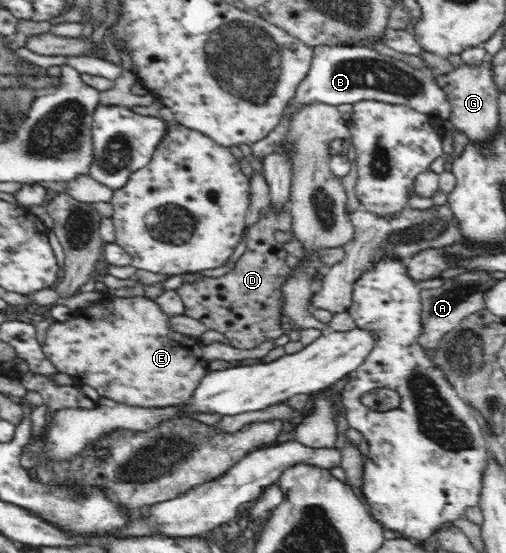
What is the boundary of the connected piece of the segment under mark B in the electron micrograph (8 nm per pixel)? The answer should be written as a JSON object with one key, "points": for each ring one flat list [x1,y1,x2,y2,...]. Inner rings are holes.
{"points":[[327,46,313,48,313,58,308,75,300,82,295,96,289,102,280,123,259,142,252,145,253,158,265,158,275,153,288,131,290,116,303,105,325,103,333,106,352,104,362,100,401,104,411,107,418,113,427,114,439,120,451,116,451,105,447,95,433,79,429,68,416,69,411,65,363,46]]}

